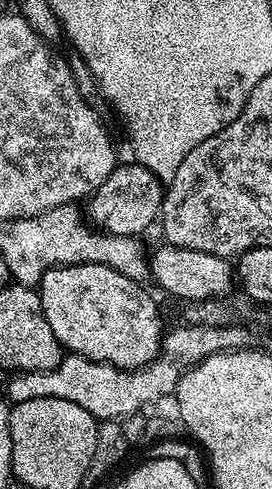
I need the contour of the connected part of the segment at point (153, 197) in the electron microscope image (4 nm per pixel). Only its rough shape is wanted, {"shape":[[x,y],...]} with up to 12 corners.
{"shape":[[139,161],[117,164],[87,199],[101,231],[143,235],[165,187]]}

